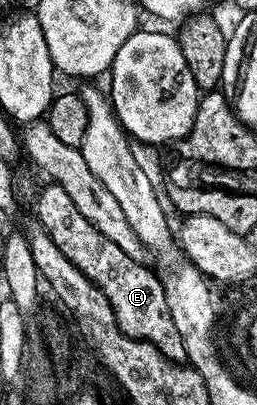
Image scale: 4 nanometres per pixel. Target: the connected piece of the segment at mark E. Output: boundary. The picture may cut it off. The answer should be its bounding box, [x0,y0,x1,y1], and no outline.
[33,182,185,361]

